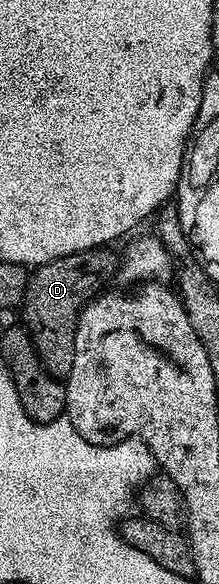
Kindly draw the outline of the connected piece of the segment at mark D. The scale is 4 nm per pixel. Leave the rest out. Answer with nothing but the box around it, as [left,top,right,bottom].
[22,248,121,379]

